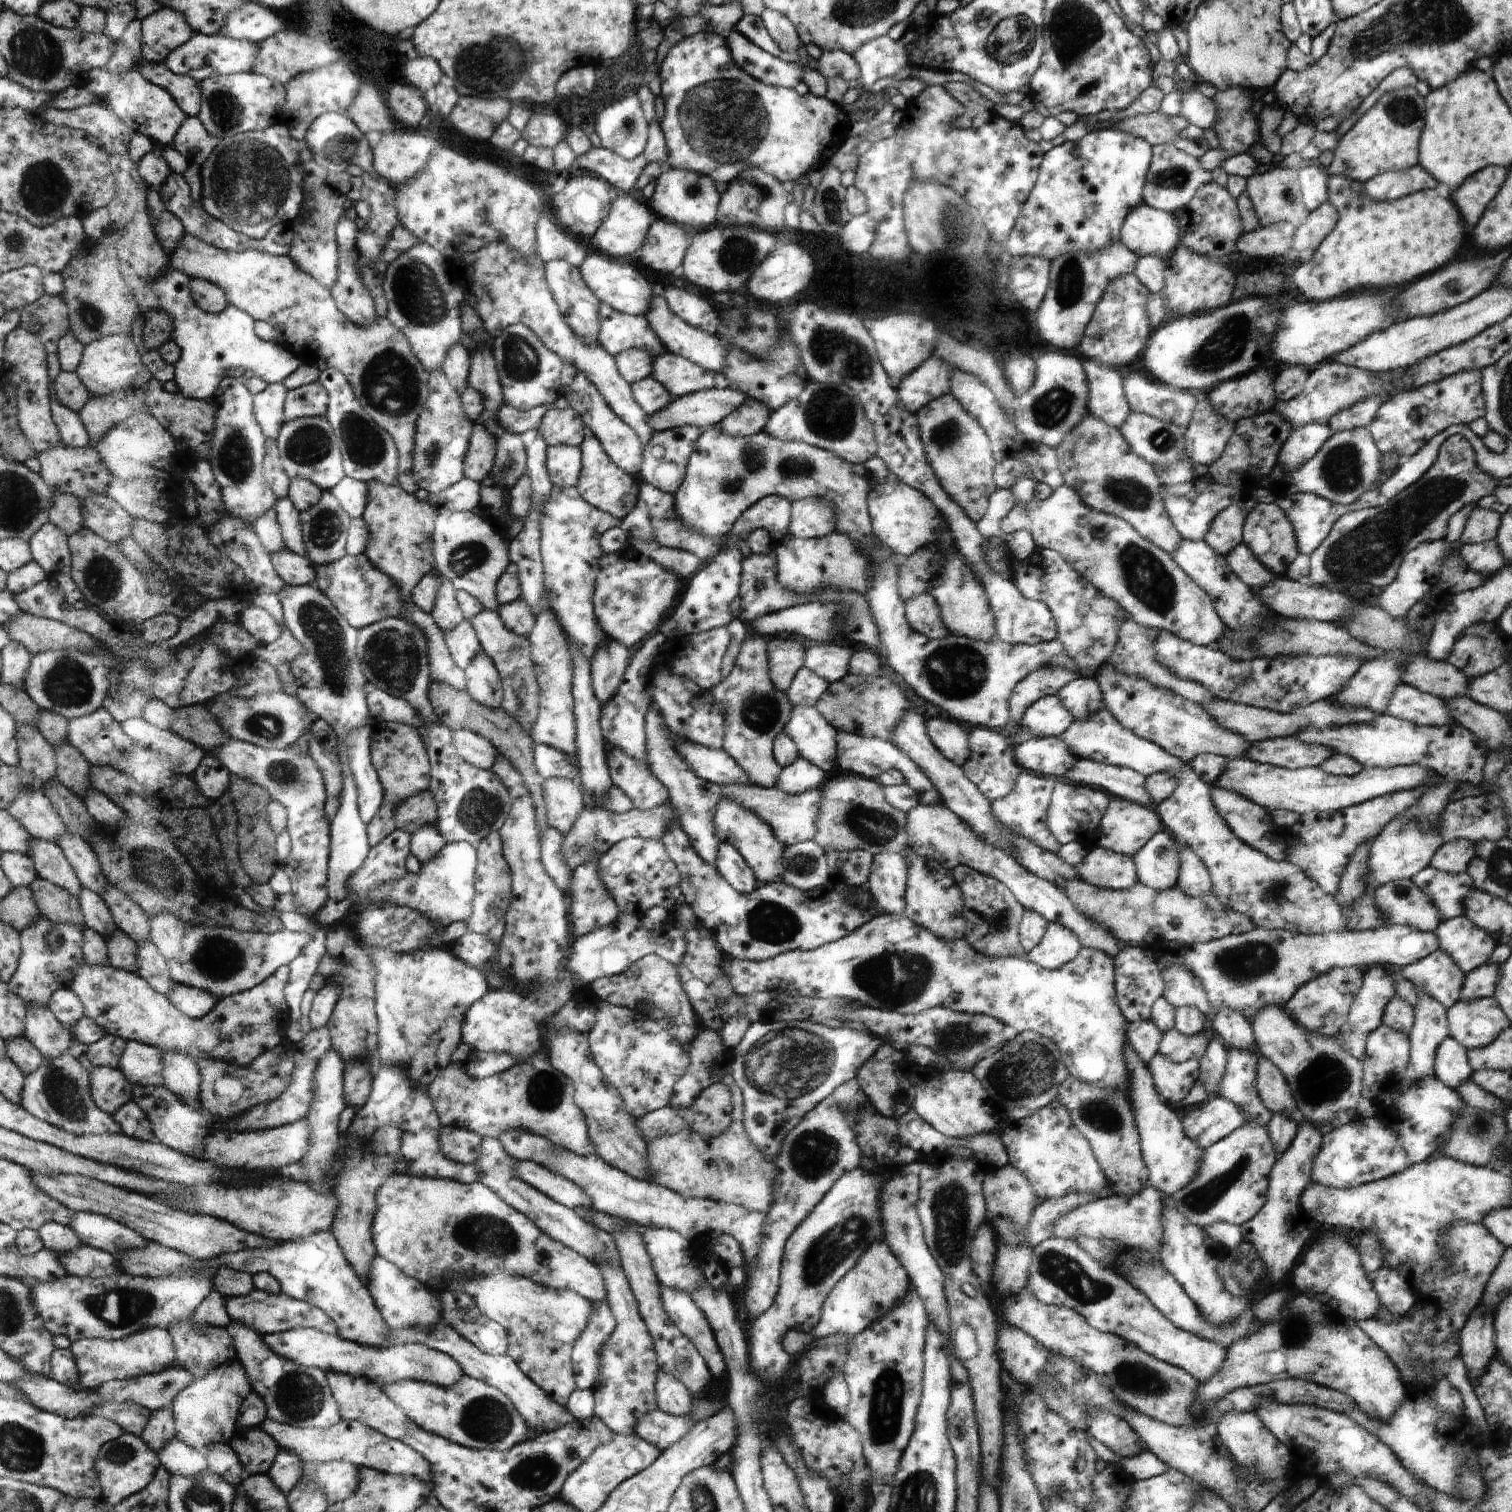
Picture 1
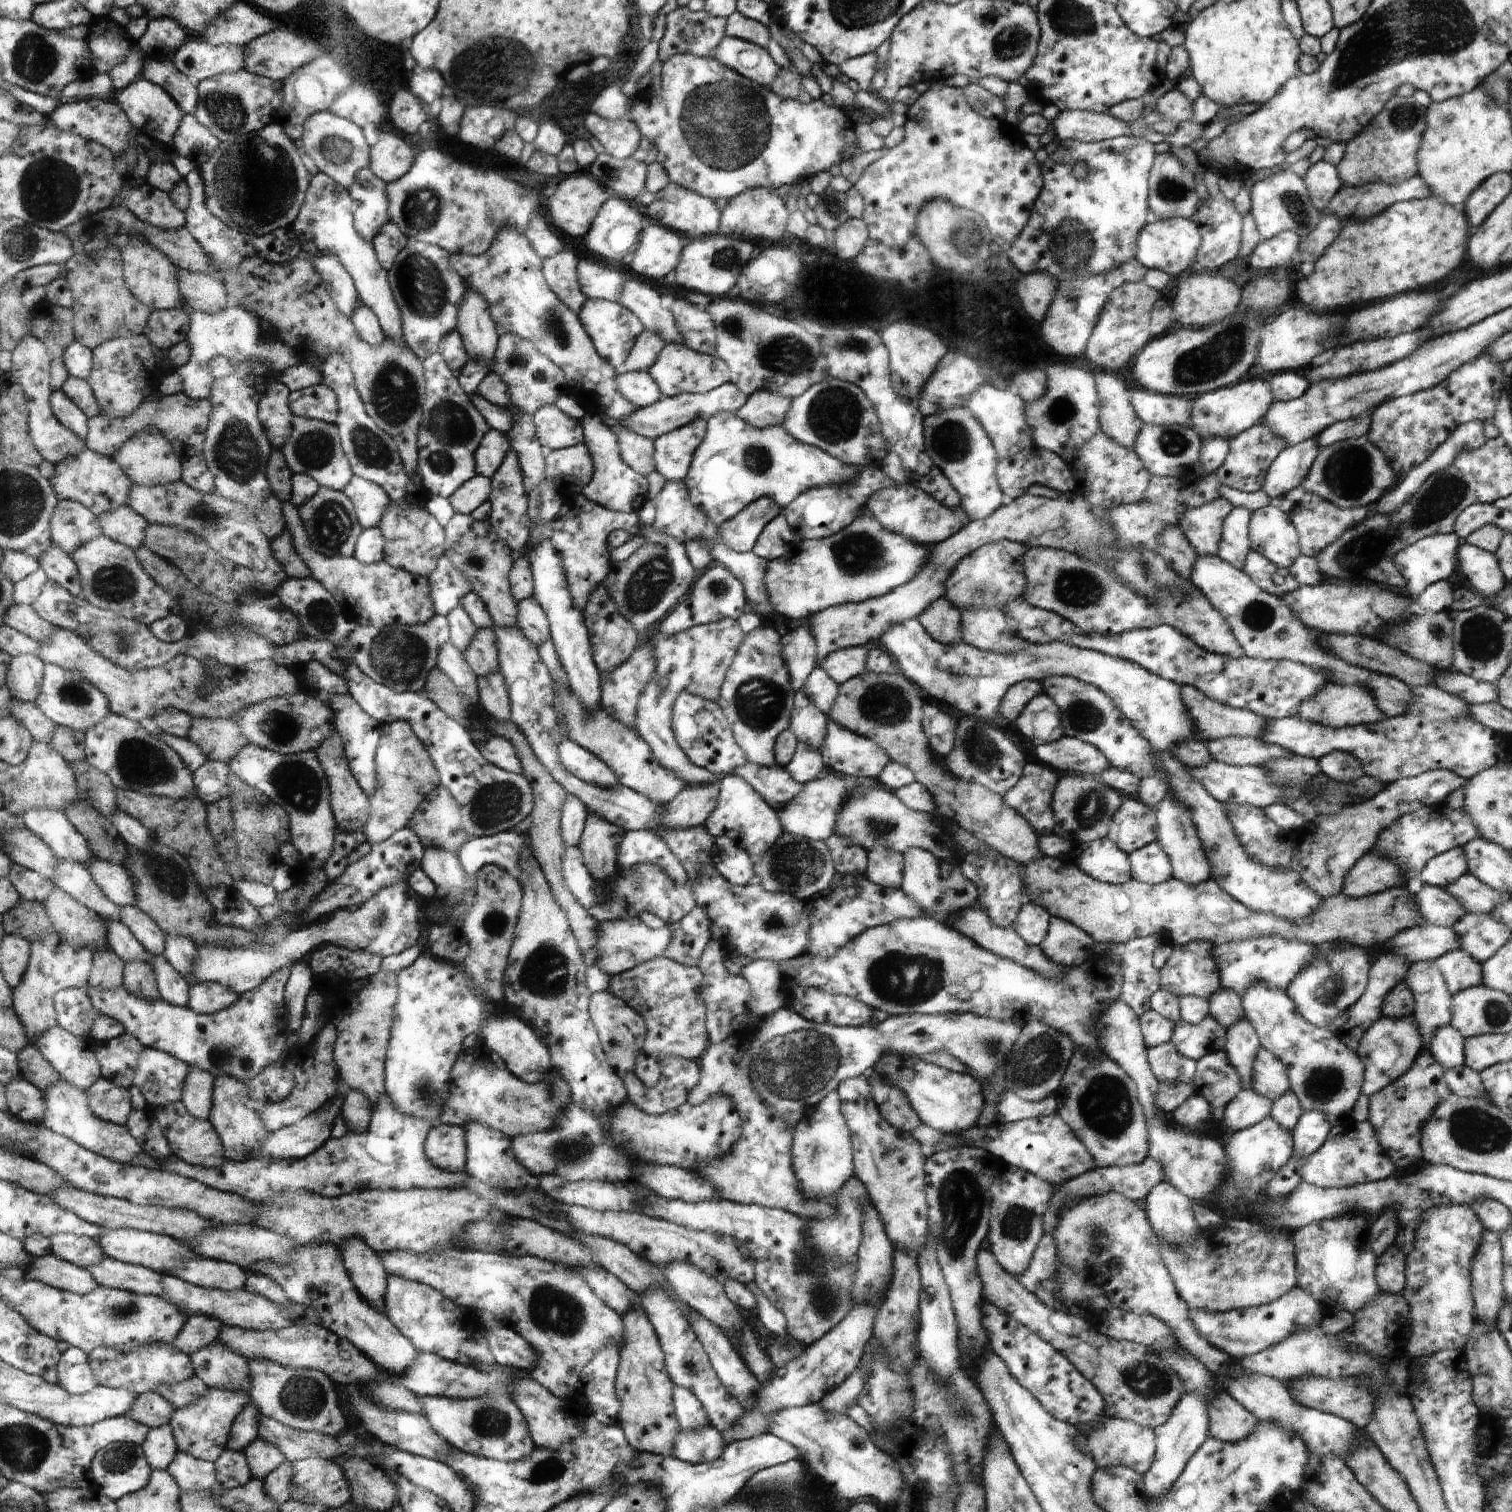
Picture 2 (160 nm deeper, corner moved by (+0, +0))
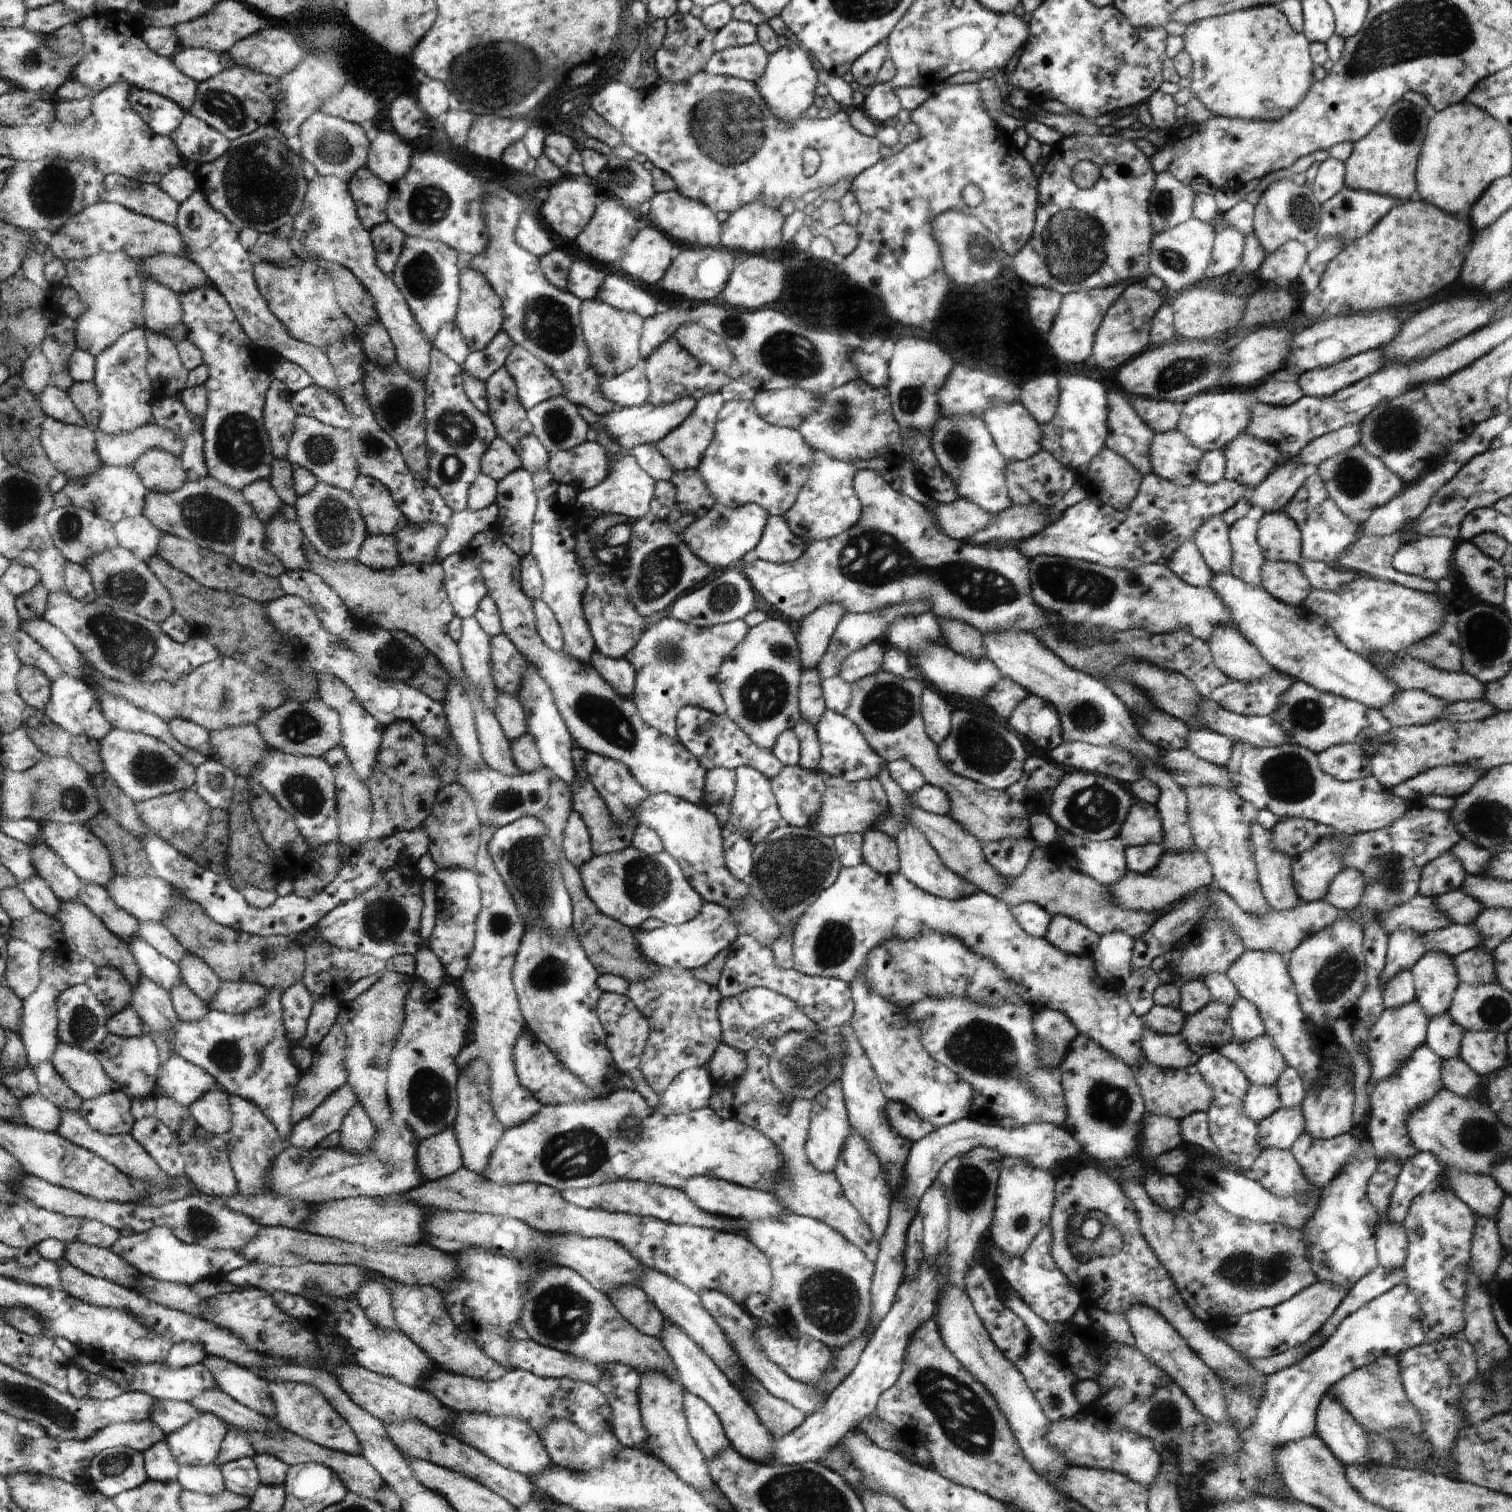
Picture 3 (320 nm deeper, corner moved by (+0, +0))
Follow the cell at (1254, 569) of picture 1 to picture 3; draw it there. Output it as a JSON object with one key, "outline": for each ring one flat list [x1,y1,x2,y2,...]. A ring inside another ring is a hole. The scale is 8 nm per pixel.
{"outline":[[1266,561,1262,567,1263,589,1284,604,1297,607,1312,590,1302,569,1294,563]]}

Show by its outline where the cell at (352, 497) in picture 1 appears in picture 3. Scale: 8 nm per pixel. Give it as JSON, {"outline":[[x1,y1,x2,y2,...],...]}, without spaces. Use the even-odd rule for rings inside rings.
{"outline":[[360,474,350,494,360,504,369,536,392,535,408,522,384,483]]}

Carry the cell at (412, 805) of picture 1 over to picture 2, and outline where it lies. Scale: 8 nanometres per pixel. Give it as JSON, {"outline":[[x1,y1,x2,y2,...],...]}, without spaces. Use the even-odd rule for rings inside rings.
{"outline":[[438,788,426,802,421,802,409,826,422,844,428,848,442,846,446,850,458,850,472,840,462,822,461,808,448,790]]}

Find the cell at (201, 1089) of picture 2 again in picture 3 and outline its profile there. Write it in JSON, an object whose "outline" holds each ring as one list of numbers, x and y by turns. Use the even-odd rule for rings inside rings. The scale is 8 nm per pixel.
{"outline":[[220,1086,190,1106,193,1118,208,1132,225,1136,233,1127,229,1094]]}

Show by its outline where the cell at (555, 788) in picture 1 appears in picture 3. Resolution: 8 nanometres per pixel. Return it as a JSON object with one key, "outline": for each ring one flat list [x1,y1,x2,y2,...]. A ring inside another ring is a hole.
{"outline":[[573,810,568,819,570,826,565,826,566,846,562,846,564,856,570,858,570,862,574,862,578,870,594,855,593,840,590,839,592,832,588,832,584,822,582,816]]}

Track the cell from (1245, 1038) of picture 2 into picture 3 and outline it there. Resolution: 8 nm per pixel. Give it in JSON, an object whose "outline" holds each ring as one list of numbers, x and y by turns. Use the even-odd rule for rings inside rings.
{"outline":[[1238,996,1236,1004,1229,1008,1232,1036,1238,1042,1246,1042,1265,1034,1258,1010,1244,997]]}

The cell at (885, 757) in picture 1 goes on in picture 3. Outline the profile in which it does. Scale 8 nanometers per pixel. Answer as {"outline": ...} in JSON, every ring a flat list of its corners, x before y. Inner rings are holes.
{"outline":[[826,710,815,728,821,750,819,767,824,772,832,776,848,779,849,782,875,778,882,772,886,763,869,746,868,741,861,735,860,728,852,719,846,718,844,714]]}

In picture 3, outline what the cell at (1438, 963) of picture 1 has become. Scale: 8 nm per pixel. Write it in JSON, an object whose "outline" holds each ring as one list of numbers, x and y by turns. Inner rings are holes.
{"outline":[[1482,946,1452,957,1459,984,1497,983,1493,954]]}

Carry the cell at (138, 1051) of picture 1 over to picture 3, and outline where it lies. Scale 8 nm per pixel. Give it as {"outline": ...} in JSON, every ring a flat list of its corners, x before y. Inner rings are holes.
{"outline":[[177,1055,161,1066,155,1097,160,1092,160,1095,166,1094,168,1098,190,1107,218,1086,212,1074]]}

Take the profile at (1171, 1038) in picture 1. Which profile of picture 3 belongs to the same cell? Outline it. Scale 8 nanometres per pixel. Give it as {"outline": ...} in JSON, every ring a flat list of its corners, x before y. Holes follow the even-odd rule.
{"outline":[[1210,1002,1197,1014,1186,1015,1180,1034,1199,1058,1221,1051,1233,1039,1228,1006]]}

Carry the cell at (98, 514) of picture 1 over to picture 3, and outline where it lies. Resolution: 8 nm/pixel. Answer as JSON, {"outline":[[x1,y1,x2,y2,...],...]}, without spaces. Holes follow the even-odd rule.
{"outline":[[138,516,122,520,116,526,116,530,120,544,128,550,134,550,138,558,146,558,146,562,150,562,150,558,154,558,160,552,165,533,157,528,150,518]]}

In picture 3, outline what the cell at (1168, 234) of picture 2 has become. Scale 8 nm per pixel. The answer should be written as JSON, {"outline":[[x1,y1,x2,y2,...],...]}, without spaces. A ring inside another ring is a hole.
{"outline":[[1192,217,1168,230,1155,233,1152,237,1149,254,1149,274,1163,280,1165,288,1174,292,1188,290,1190,286,1204,285,1210,280,1202,280,1211,259,1215,228,1213,225]]}

